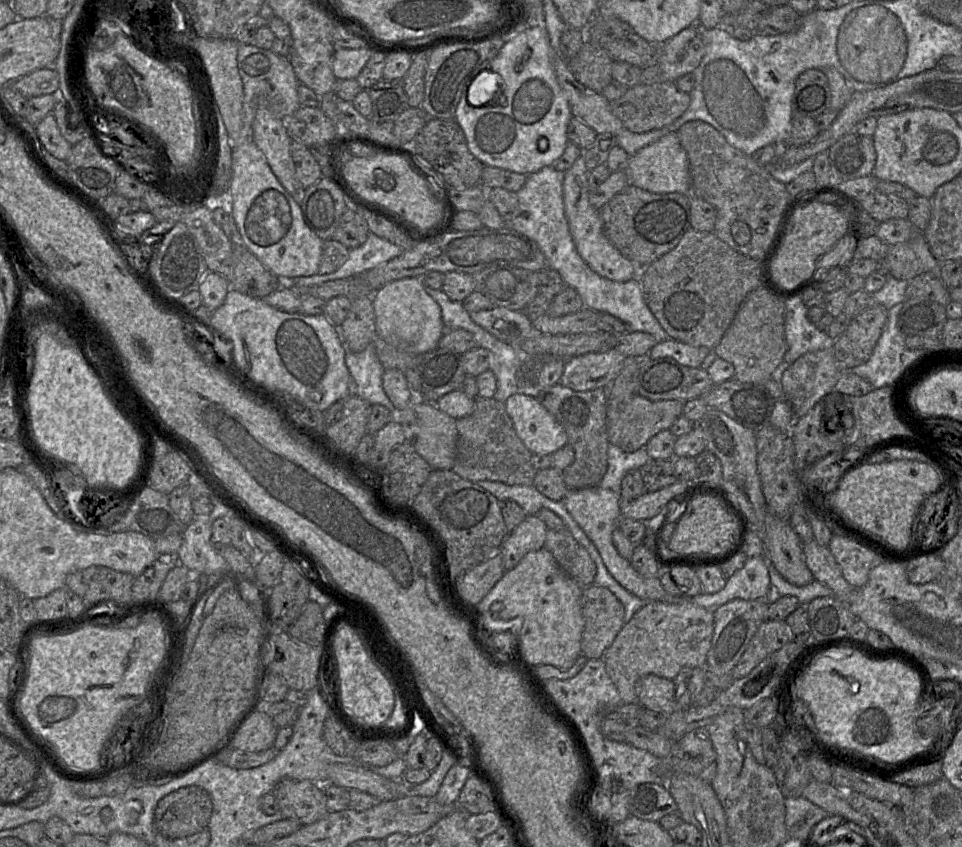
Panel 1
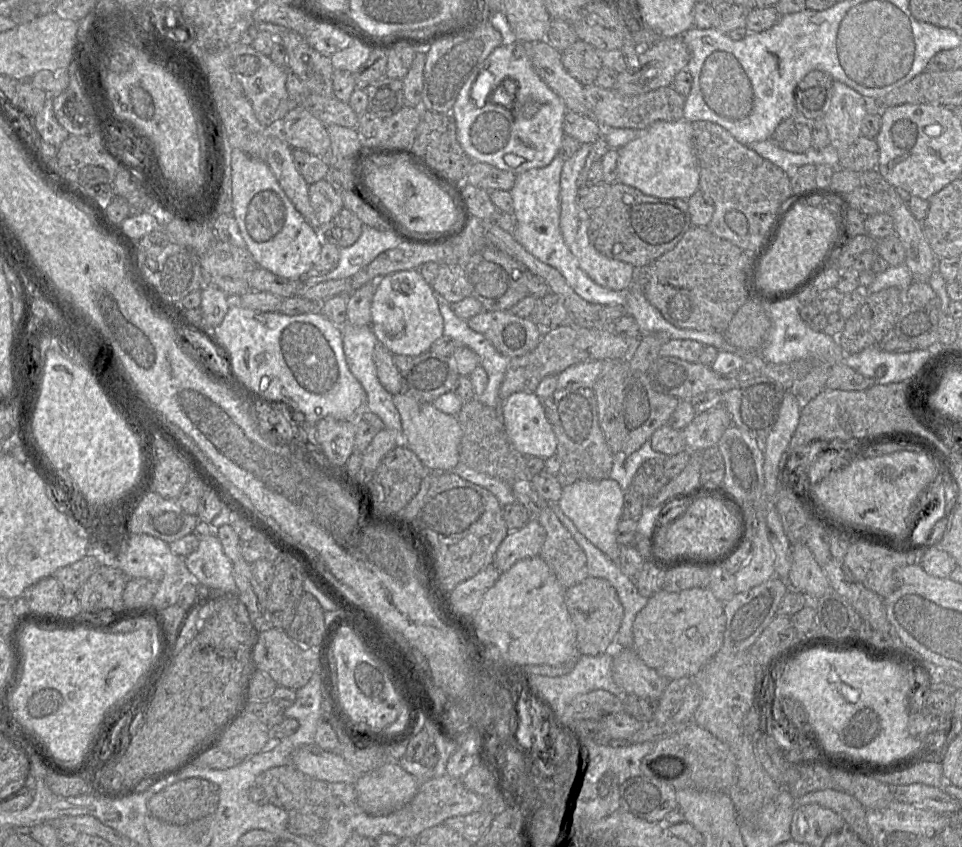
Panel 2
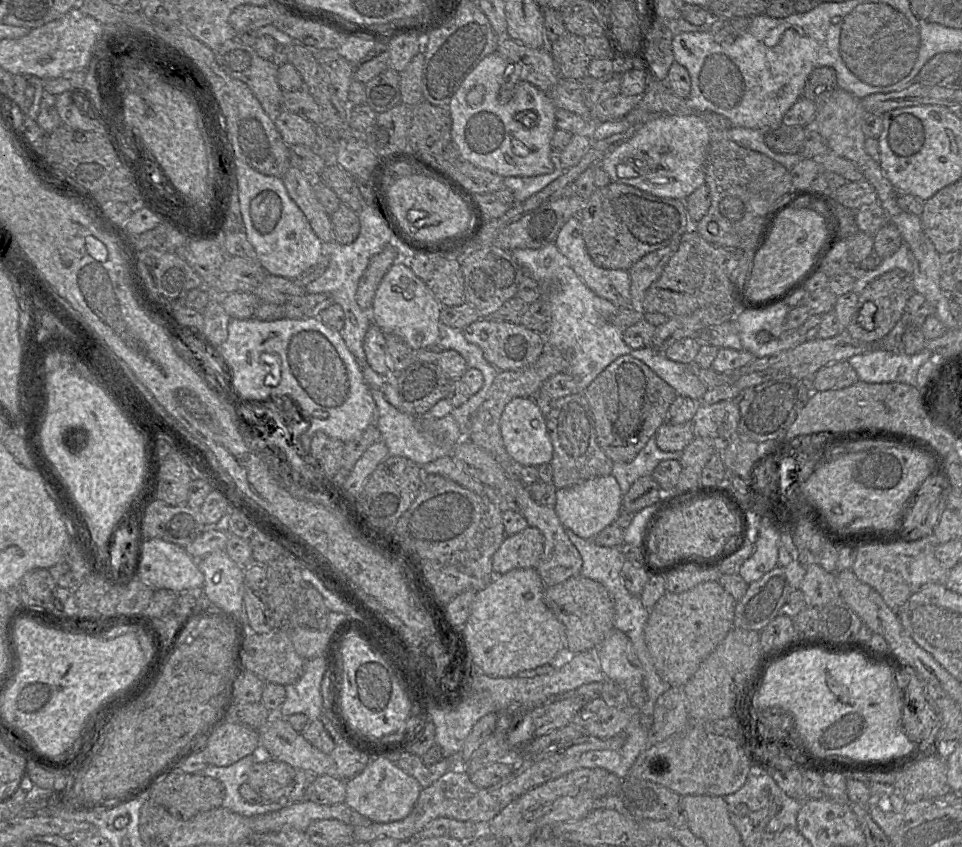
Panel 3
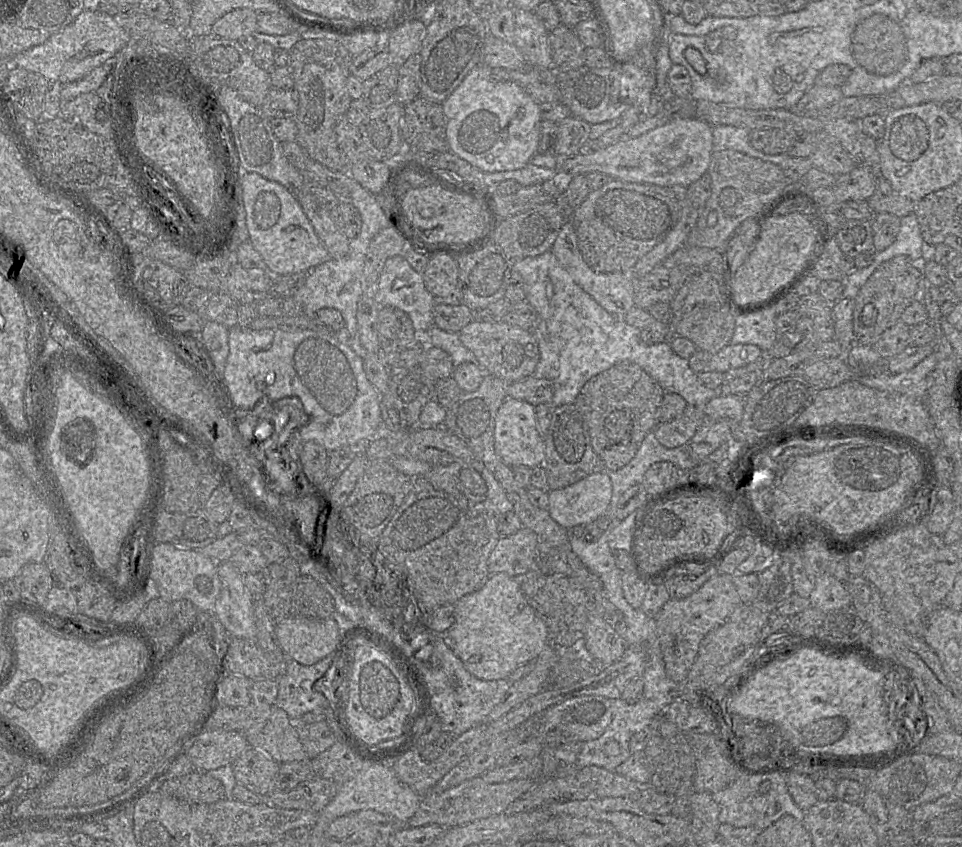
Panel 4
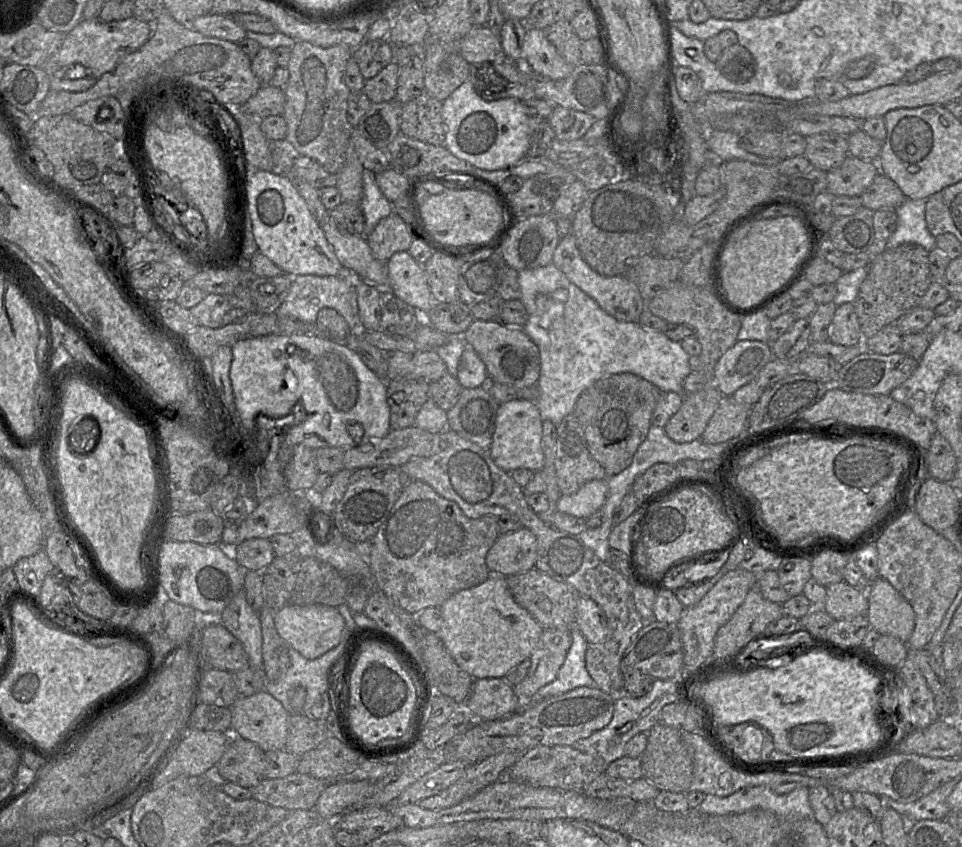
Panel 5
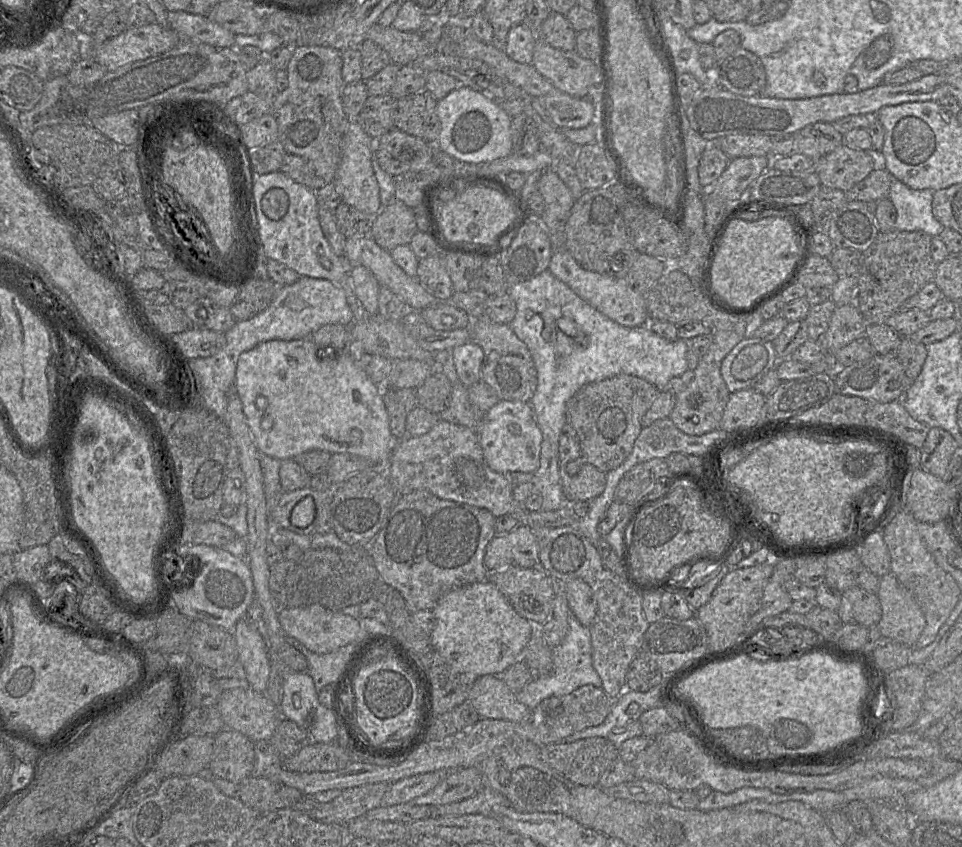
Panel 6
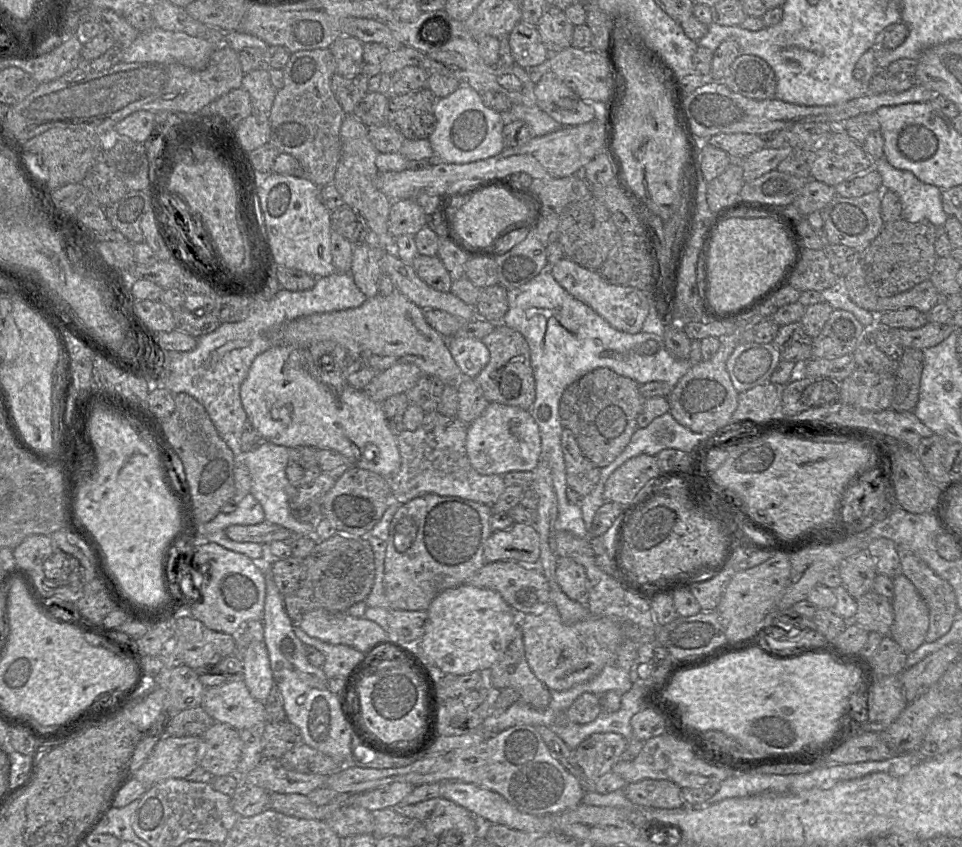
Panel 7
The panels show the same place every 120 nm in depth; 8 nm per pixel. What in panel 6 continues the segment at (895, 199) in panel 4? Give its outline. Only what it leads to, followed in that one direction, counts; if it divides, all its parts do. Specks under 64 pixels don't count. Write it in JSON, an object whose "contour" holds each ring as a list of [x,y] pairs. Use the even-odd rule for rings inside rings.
{"contour":[[[879,165],[865,179],[845,192],[847,201],[874,201],[888,198],[891,187],[891,176]]]}

